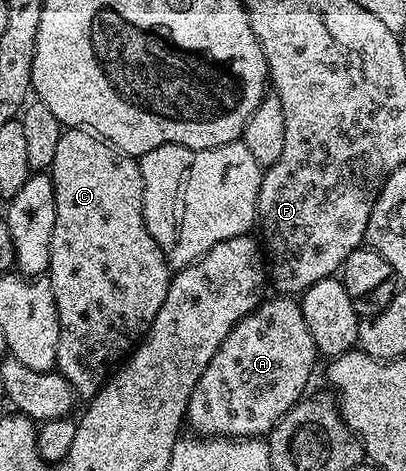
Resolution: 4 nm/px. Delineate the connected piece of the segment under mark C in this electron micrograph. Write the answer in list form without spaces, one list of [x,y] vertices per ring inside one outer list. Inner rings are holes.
[[[68,128],[61,131],[58,138],[58,150],[54,153],[54,162],[50,169],[50,175],[54,182],[54,234],[50,242],[50,262],[47,275],[52,282],[54,290],[54,302],[58,310],[58,322],[60,323],[60,337],[58,338],[58,358],[56,368],[61,376],[70,382],[73,393],[77,397],[91,398],[104,386],[105,380],[112,375],[114,369],[135,349],[148,334],[148,327],[154,322],[158,310],[166,302],[168,282],[170,279],[170,265],[168,259],[162,254],[158,242],[150,234],[150,230],[144,221],[144,183],[140,173],[139,163],[133,157],[126,155],[119,148],[112,147],[106,140],[101,140],[95,132],[89,132],[83,128]]]

